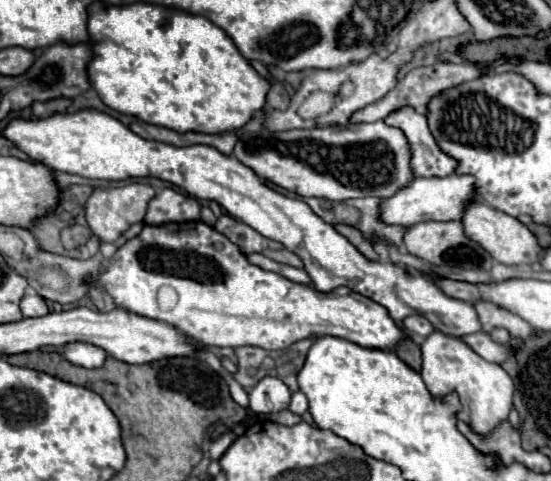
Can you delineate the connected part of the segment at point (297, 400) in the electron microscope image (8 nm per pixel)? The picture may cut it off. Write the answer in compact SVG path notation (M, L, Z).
M296 391L296 393L292 395L292 401L290 401L290 411L302 415L306 409L308 409L308 399L306 399L306 395L304 395L302 391Z

